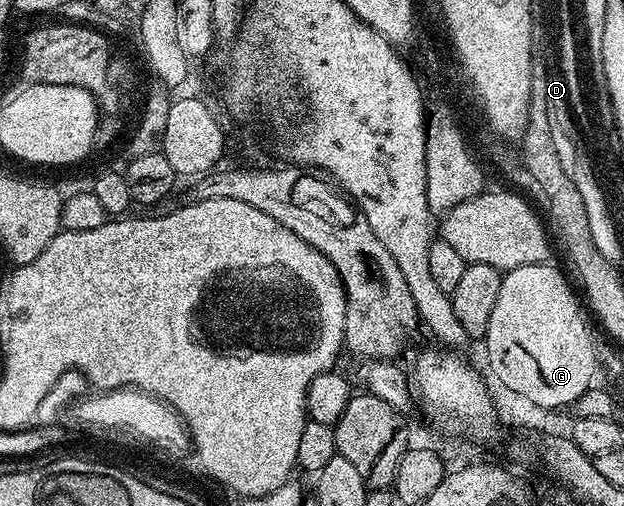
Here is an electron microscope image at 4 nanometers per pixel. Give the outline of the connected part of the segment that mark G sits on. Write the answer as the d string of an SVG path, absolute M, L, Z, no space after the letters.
M550 265L521 266L503 273L500 292L492 307L492 320L488 320L484 345L486 358L490 361L488 370L491 375L498 377L513 391L525 395L533 403L542 405L544 409L562 410L573 407L574 402L580 400L580 396L584 396L584 392L595 385L594 376L599 371L593 351L596 338L595 335L590 335L583 303L574 299L565 276Z

